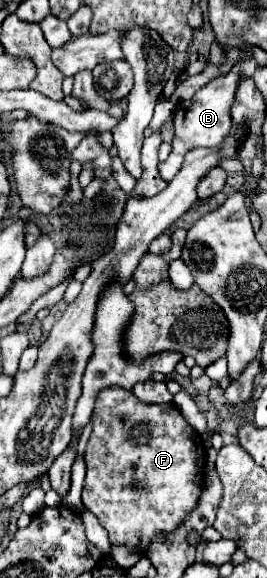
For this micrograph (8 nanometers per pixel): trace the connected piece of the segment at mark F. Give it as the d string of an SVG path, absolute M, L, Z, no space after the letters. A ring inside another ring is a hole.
M106 387L98 393L94 405L94 429L86 445L86 481L82 489L82 503L108 531L110 543L128 545L138 555L144 555L152 537L172 531L196 507L204 487L204 453L206 449L200 433L196 433L184 421L174 403L140 403L136 397L132 397L130 389ZM138 423L148 425L152 435L150 443L142 447L136 447L128 441L128 433Z

